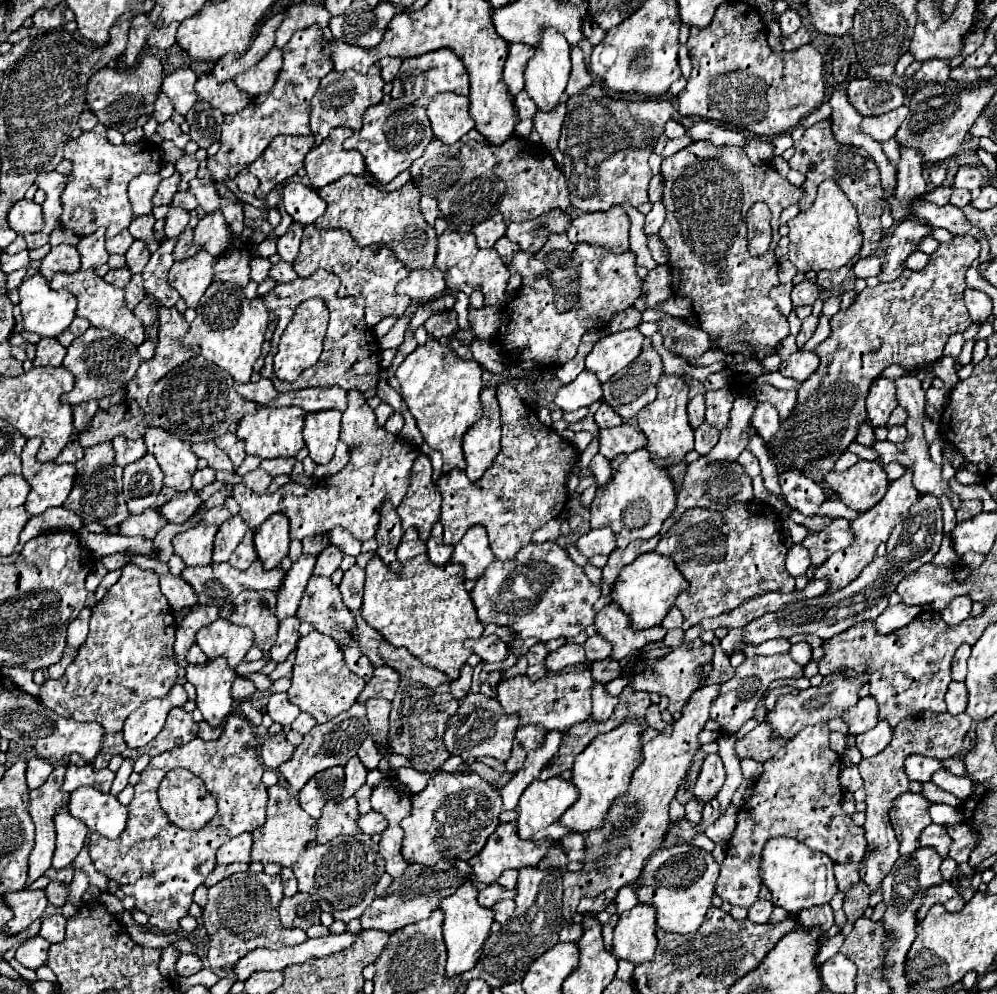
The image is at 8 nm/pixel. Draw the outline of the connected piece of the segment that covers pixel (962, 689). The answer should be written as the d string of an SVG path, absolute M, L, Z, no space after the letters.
M950 682L946 692L946 706L950 714L960 714L966 710L966 684L964 682Z

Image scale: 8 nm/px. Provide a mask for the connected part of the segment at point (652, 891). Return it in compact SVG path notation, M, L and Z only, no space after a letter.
M682 844L674 848L660 848L652 854L640 878L632 884L640 904L648 904L656 910L656 924L666 932L676 934L692 934L704 922L708 908L712 906L712 894L718 878L718 864L714 862L712 854L700 850L692 844Z

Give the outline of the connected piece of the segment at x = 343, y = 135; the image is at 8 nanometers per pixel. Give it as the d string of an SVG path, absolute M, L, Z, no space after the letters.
M336 128L332 134L304 158L304 168L312 180L312 188L320 190L346 174L364 174L366 162L358 152L346 152L342 142L352 136L348 128Z

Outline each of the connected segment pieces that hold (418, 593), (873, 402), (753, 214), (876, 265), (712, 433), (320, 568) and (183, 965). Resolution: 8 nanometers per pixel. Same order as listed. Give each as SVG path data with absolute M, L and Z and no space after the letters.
M406 530L402 536L402 570L400 574L384 566L380 556L374 556L366 566L362 618L378 630L390 644L404 646L420 662L448 674L456 680L462 664L472 650L464 648L464 640L480 638L484 626L476 618L470 594L464 588L464 566L436 566L428 560L426 544L416 530Z
M876 378L870 386L868 398L866 398L866 412L868 422L872 428L886 426L890 412L898 406L894 396L894 380L890 378Z
M756 202L748 214L746 214L746 226L748 226L748 252L752 256L760 256L770 246L770 210L768 206Z
M866 256L852 266L852 272L856 278L868 278L868 276L876 276L880 268L882 268L882 260L878 256Z
M704 422L704 426L698 426L698 428L694 430L694 438L696 438L694 450L704 456L704 454L708 454L708 450L712 450L712 446L718 442L718 432L716 432L716 428L712 428L712 426L708 426L708 424Z
M334 544L326 546L326 548L318 554L318 558L316 558L314 576L326 576L326 578L330 578L332 572L340 566L342 556L344 556L344 554L342 554Z
M178 954L176 972L180 976L192 976L202 968L202 960L196 954Z

